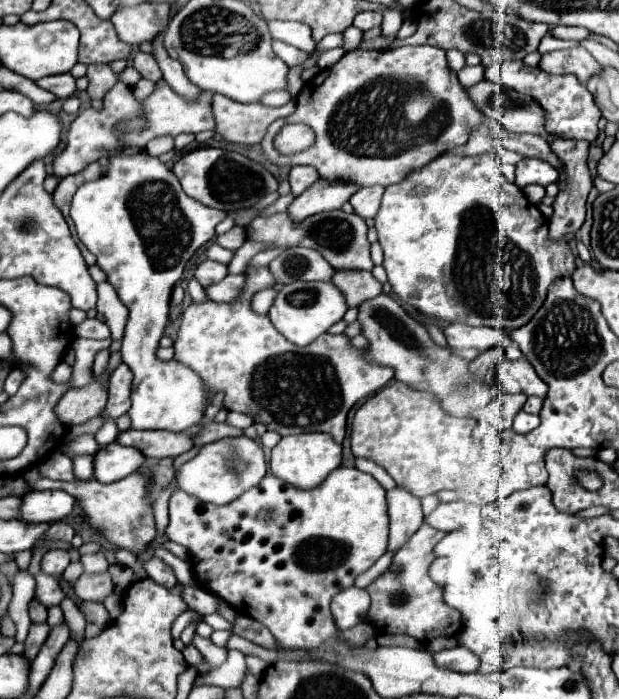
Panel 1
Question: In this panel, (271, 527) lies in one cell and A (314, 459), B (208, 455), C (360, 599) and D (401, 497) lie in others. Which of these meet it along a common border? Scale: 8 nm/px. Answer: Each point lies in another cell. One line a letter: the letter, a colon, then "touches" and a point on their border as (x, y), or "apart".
A: touches (299, 488)
B: touches (219, 504)
C: touches (330, 605)
D: touches (388, 518)

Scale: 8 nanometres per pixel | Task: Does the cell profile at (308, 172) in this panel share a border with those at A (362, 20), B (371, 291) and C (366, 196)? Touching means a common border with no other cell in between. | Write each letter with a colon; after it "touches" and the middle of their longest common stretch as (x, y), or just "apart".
A: apart
B: apart
C: apart

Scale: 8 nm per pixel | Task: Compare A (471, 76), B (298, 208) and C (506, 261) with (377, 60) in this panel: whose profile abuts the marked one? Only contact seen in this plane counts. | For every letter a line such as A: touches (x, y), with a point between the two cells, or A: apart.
A: touches (459, 81)
B: touches (340, 179)
C: touches (415, 170)

